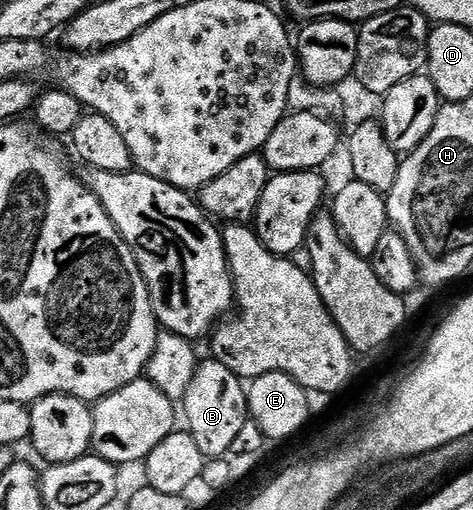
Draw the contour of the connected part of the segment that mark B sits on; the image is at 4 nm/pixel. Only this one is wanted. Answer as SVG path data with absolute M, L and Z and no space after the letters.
M211 358L197 363L190 384L182 399L182 416L188 419L186 430L198 442L198 450L206 458L224 458L234 446L234 437L250 418L248 415L248 390L245 381L234 375L222 362Z

